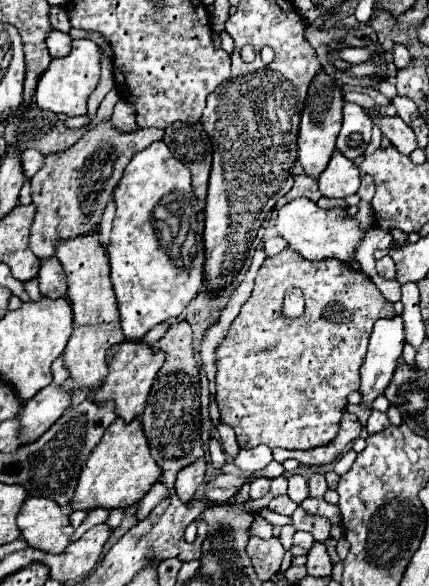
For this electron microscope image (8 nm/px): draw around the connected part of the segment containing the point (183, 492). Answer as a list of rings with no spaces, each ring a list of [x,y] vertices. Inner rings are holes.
[[[199,459],[193,465],[187,465],[185,469],[179,471],[175,481],[175,493],[183,503],[189,503],[193,499],[197,487],[203,483],[203,475],[205,475],[205,459]]]

